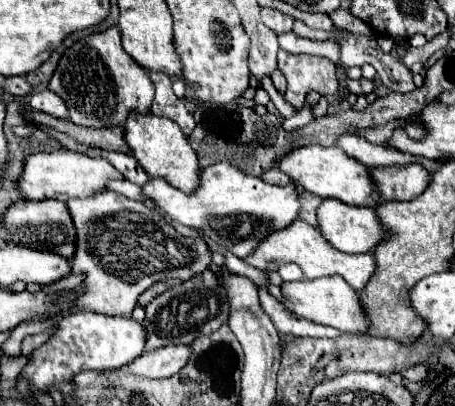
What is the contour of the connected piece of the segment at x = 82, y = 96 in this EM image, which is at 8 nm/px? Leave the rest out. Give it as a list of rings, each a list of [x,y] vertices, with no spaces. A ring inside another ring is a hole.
[[[117,26],[75,42],[61,56],[49,80],[49,90],[59,94],[59,98],[67,104],[69,118],[77,126],[91,128],[121,126],[131,110],[149,112],[153,100],[153,84],[147,72],[123,50]]]

